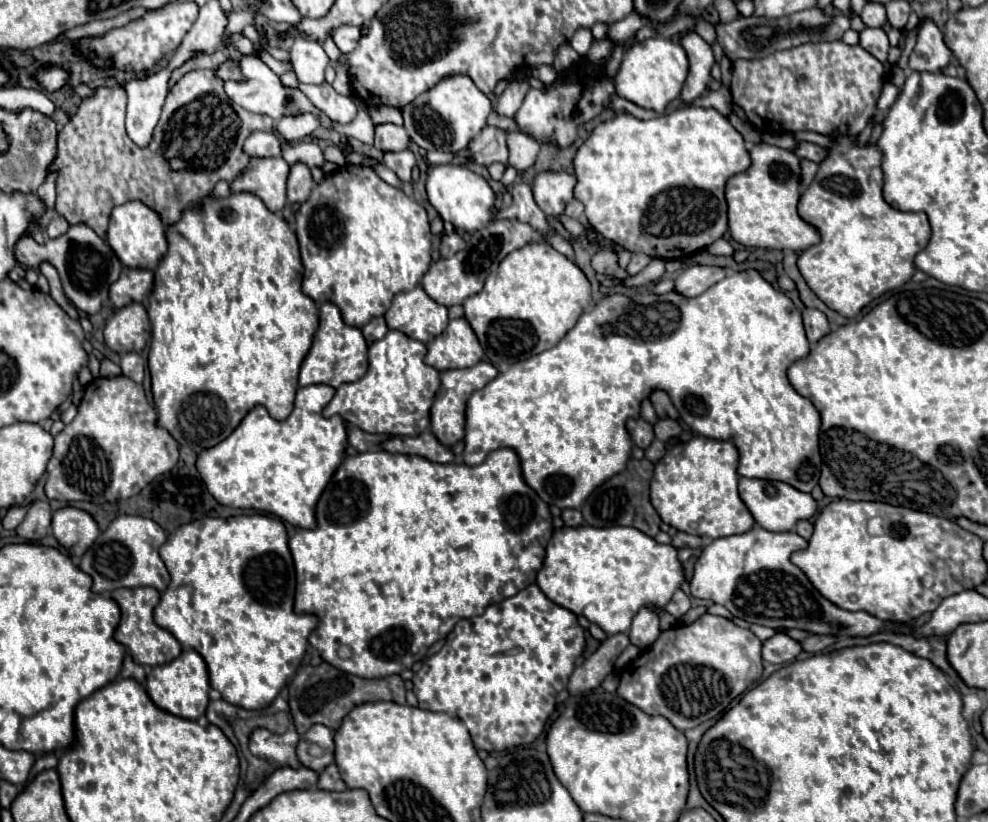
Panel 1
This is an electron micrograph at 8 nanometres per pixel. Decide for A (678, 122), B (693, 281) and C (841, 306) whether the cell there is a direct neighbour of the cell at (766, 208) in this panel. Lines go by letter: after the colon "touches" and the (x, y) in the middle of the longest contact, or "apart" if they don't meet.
A: touches (726, 184)
B: apart
C: touches (807, 222)

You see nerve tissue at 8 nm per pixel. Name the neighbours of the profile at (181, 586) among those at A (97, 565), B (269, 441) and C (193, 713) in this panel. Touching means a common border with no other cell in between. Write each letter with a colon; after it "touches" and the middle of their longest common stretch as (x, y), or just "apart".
A: touches (165, 566)
B: touches (266, 514)
C: touches (204, 661)

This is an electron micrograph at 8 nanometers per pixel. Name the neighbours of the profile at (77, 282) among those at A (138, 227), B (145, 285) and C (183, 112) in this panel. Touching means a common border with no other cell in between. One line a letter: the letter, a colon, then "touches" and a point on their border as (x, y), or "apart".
A: touches (114, 252)
B: touches (112, 284)
C: touches (90, 229)

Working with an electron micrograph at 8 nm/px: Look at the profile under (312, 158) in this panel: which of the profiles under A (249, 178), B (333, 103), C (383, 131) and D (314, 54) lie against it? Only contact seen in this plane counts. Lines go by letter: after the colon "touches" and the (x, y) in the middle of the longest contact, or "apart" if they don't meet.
A: touches (286, 160)
B: apart
C: apart
D: apart

